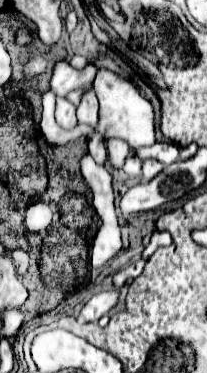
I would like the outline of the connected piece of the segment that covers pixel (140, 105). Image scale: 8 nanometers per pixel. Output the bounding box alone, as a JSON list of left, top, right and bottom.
[91,71,157,149]

